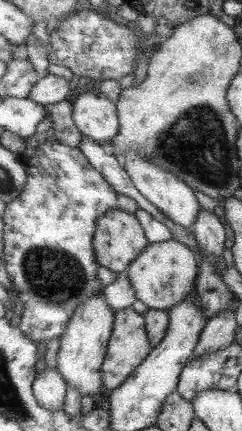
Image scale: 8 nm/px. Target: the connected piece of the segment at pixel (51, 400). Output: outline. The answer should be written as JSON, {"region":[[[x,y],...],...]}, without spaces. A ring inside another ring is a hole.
{"region":[[[45,369],[38,374],[34,395],[47,410],[61,411],[66,403],[69,385],[58,369]]]}

